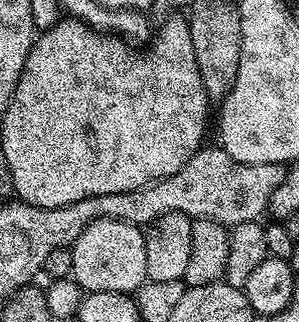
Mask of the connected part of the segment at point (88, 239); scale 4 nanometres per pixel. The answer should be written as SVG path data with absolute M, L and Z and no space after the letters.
M113 219L94 221L71 244L71 249L71 278L85 292L113 291L119 295L127 295L144 286L147 280L144 231L132 223Z

